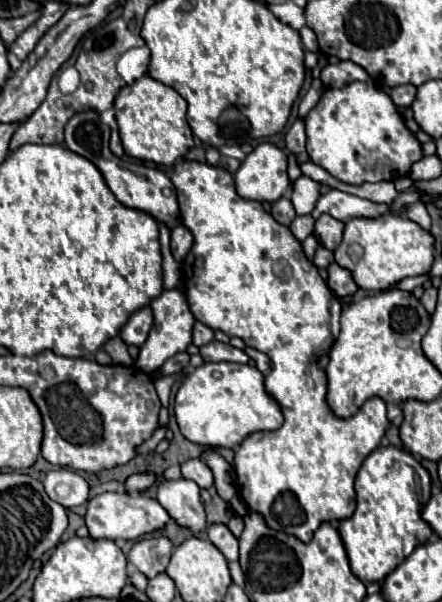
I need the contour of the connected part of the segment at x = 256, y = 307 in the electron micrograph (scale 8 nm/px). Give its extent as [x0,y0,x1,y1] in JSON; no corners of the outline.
[172,161,390,543]

